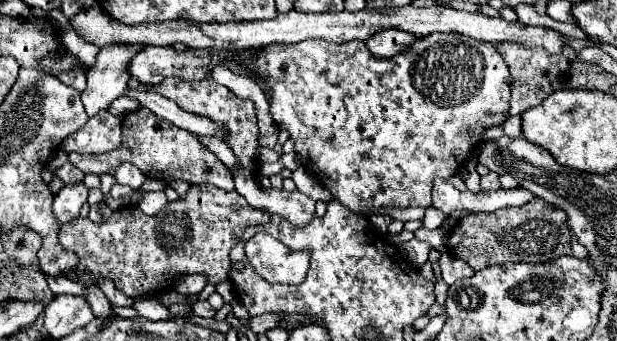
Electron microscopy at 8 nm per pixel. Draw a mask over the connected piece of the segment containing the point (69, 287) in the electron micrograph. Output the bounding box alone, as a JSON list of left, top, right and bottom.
[47,277,89,297]

